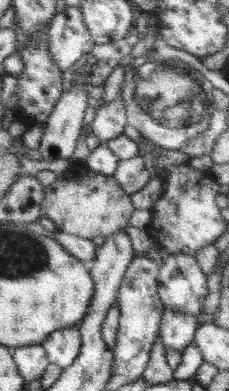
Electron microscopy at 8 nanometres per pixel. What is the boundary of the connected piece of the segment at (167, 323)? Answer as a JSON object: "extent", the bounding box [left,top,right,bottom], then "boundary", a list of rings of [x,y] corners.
{"extent":[160,309,198,350],"boundary":[[[165,309],[160,335],[167,348],[183,350],[196,340],[198,324],[194,314],[182,313],[173,309]]]}

